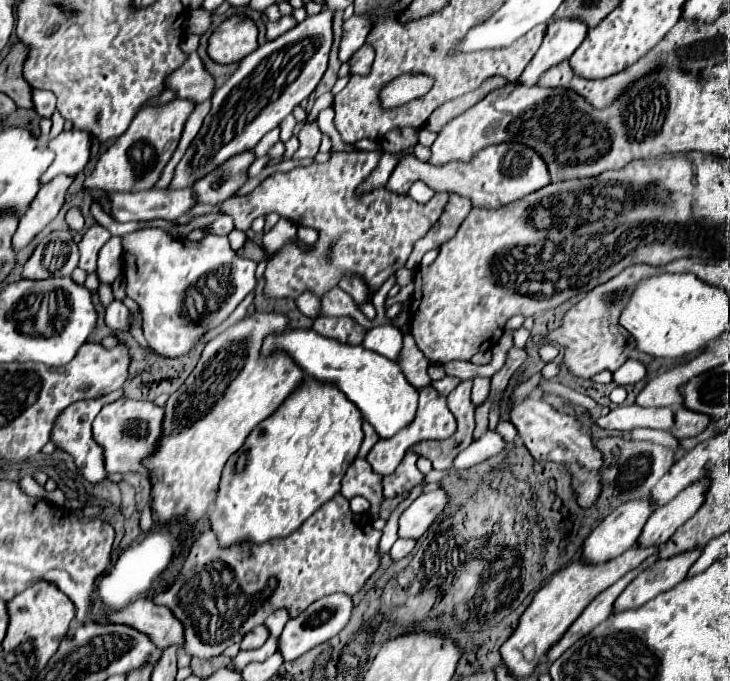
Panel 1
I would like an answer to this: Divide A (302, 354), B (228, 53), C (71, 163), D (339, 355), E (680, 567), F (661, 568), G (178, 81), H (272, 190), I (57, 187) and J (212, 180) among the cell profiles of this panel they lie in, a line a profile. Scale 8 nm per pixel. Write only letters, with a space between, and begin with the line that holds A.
A D
B
C
E F
G
H
I
J

